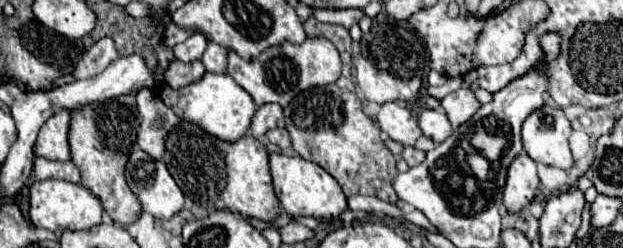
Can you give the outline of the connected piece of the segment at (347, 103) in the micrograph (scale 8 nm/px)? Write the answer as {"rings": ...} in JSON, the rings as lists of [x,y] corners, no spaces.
{"rings":[[[311,16],[305,22],[305,32],[309,38],[321,36],[339,46],[343,74],[335,84],[323,88],[309,88],[297,94],[285,108],[285,124],[293,140],[293,150],[301,158],[315,162],[317,166],[327,170],[341,184],[347,198],[355,194],[365,194],[395,204],[397,202],[397,192],[393,192],[393,176],[397,176],[395,158],[381,140],[381,130],[377,128],[377,124],[361,110],[361,100],[351,82],[349,30],[343,26],[323,24]]]}

